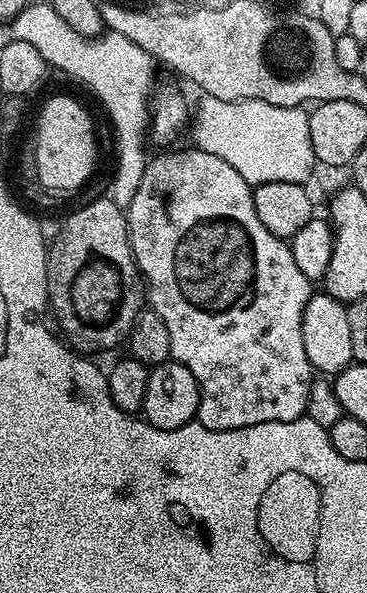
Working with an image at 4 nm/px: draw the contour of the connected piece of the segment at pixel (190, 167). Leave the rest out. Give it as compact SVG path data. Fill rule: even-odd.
M196 147L189 149L179 149L176 153L167 153L171 151L163 151L160 157L152 156L147 162L145 171L141 175L141 183L137 183L137 195L133 195L133 203L129 203L129 207L125 210L127 219L127 240L131 244L131 250L135 256L135 262L139 268L139 272L145 282L145 297L149 302L150 308L157 311L157 315L161 315L162 321L165 323L166 329L169 330L169 347L171 348L171 356L174 360L179 361L185 367L189 367L189 371L193 375L193 379L197 379L197 387L199 388L199 412L197 420L200 425L204 425L207 429L240 429L241 427L249 427L257 423L269 423L270 421L292 421L298 417L304 416L307 411L307 400L309 399L309 387L313 380L313 370L309 363L309 355L305 355L305 343L301 340L301 319L305 315L305 303L309 303L313 292L313 283L300 271L297 263L293 260L293 251L290 244L284 238L273 235L265 227L265 223L261 223L261 219L257 219L257 207L253 207L253 195L251 194L252 186L247 183L229 165L224 159L211 155L208 151L203 151Z

